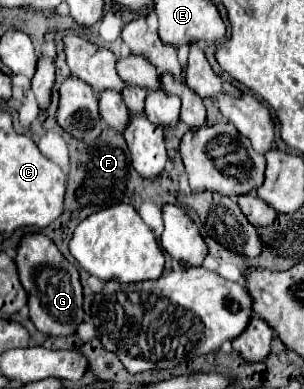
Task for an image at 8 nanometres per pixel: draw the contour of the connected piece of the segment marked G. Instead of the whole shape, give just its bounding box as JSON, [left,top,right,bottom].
[17,232,85,336]

